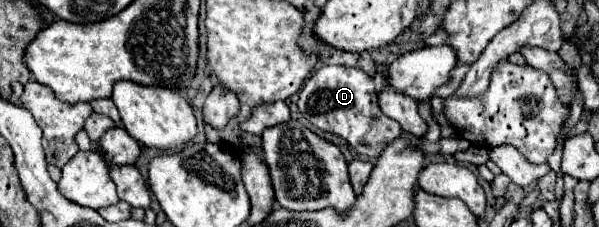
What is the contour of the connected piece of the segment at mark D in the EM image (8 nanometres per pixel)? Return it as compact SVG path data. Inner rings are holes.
M328 65L314 71L300 89L298 109L314 127L346 139L358 153L368 157L380 157L380 153L402 135L400 125L382 113L372 77L354 67Z

